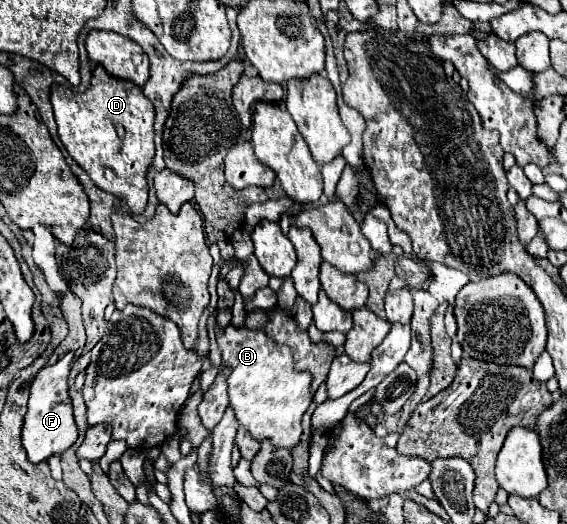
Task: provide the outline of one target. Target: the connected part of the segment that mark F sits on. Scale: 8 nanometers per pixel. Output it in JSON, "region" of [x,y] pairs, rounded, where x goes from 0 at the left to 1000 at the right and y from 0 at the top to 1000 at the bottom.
{"region":[[[118,672],[93,698],[79,698],[76,706],[69,706],[55,729],[51,779],[48,779],[41,824],[37,824],[41,855],[48,859],[48,870],[55,882],[76,882],[93,866],[108,866],[122,851],[129,851],[136,840],[136,813],[129,802],[125,760],[118,752],[118,718],[122,718],[125,687],[129,687],[129,676]]]}

